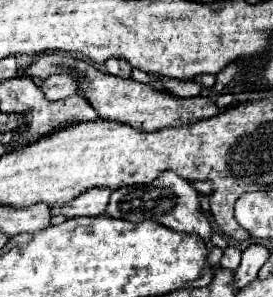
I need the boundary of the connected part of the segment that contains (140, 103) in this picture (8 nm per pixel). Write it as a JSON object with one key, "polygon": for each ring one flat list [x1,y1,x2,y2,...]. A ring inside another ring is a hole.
{"polygon":[[56,51,52,54,44,54,40,56,36,62,32,62,28,66,28,74,46,80,52,74,60,74,60,72,78,72,87,83,80,86,80,94,84,94,88,98,88,102,92,104,92,108,100,114,102,120,110,120,110,122,122,122,132,126,138,132,156,132,168,126,182,126,186,122,194,122,194,120,202,120,202,118,210,118,216,116,218,112,226,110,216,106,216,102,212,102,206,96,192,96,192,98,180,98,172,92,166,90,156,90,150,84,142,84,136,80,126,80,126,78,118,78,112,74,104,74,100,70,96,70,92,64,84,62,82,54,73,52],[54,55,61,55,64,59,58,60]]}

